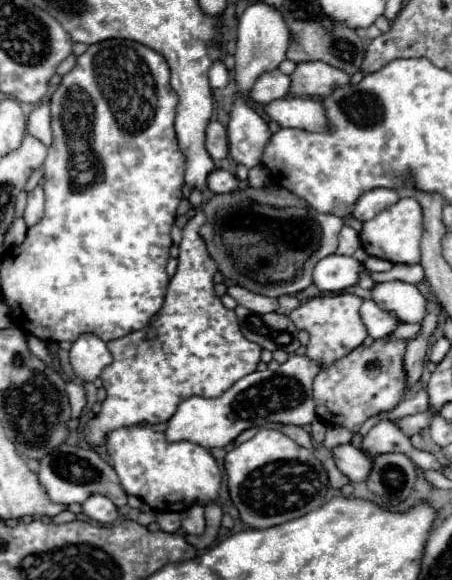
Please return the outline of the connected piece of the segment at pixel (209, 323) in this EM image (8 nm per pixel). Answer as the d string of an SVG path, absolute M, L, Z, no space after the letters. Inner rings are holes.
M202 207L196 209L196 215L186 223L182 229L182 243L180 243L180 255L178 255L178 269L176 275L170 279L164 305L152 321L140 331L132 331L124 335L122 339L110 341L108 349L114 357L112 365L104 369L102 383L108 393L106 401L102 403L100 413L90 419L84 427L86 439L90 445L100 445L106 441L108 433L120 427L132 427L140 423L166 423L180 401L198 395L198 397L220 397L228 387L232 387L238 379L244 375L256 371L256 365L260 363L262 349L256 343L250 343L240 333L238 321L234 311L226 309L220 301L220 297L214 291L214 275L218 273L218 265L212 259L212 255L206 249L206 241L202 239L200 227L206 223L206 215Z

